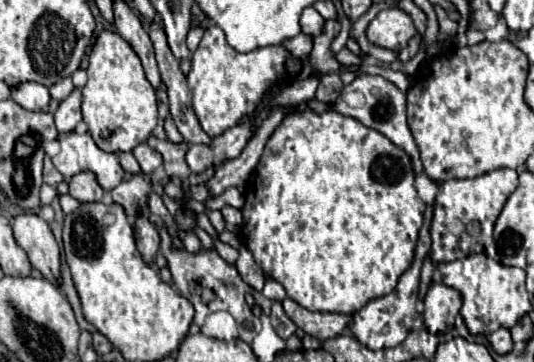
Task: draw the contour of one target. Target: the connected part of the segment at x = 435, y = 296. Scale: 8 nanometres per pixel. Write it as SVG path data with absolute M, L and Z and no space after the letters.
M432 283L424 297L424 325L430 333L444 333L454 327L454 319L462 307L462 297L456 289L444 283Z

